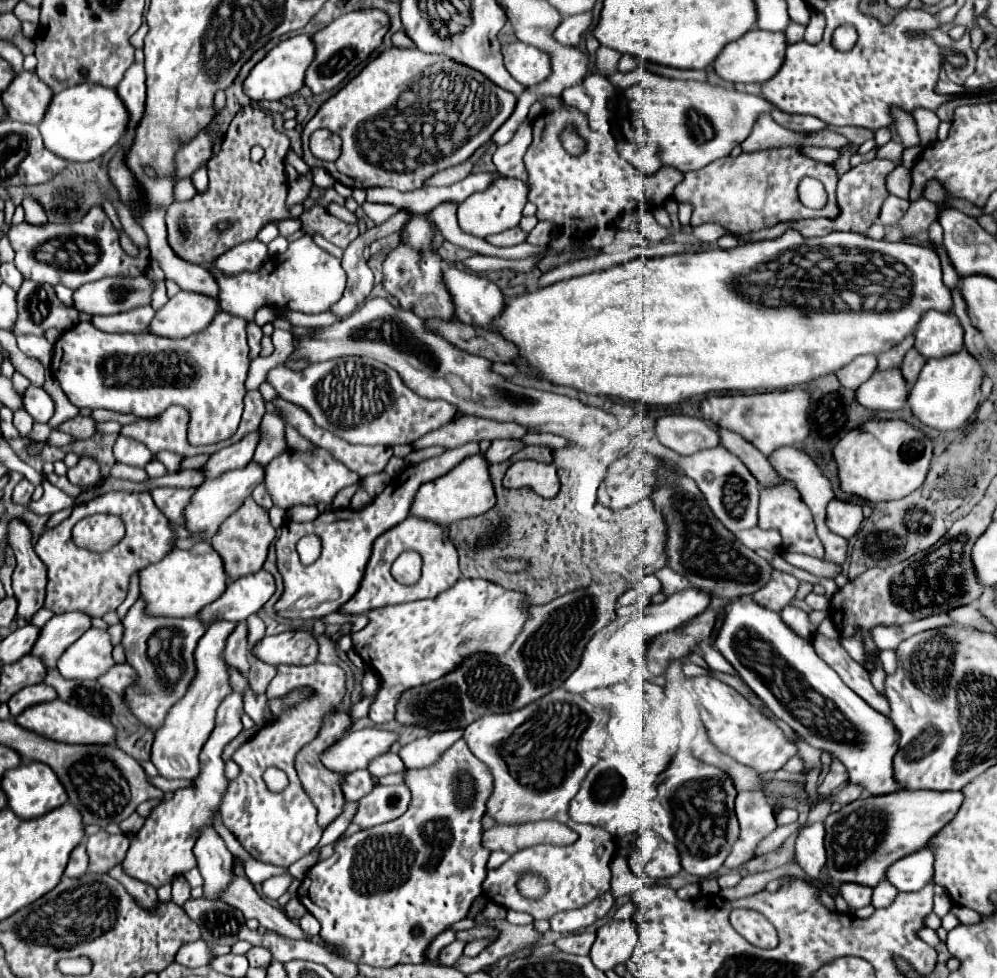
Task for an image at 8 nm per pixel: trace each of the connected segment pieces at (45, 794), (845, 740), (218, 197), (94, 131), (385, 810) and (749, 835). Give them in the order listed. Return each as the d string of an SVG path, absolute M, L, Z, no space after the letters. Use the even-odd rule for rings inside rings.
M23 763L21 767L15 767L13 771L5 773L5 779L1 779L1 789L5 789L7 795L7 807L19 815L19 819L35 819L43 813L67 803L67 793L63 785L59 783L57 775L43 763Z
M751 595L727 603L715 647L781 721L815 749L841 759L849 771L849 781L863 785L871 795L899 789L893 779L893 755L899 747L899 735L891 719L855 695L839 675L815 655L807 639L801 639L801 635L785 627L779 613L759 605Z
M247 105L243 107L231 121L225 139L221 143L219 153L207 163L207 171L209 171L209 189L201 195L195 195L189 201L183 203L171 203L167 207L167 235L169 235L169 245L173 247L173 251L183 257L185 261L197 263L201 267L209 267L209 263L213 263L213 259L217 259L219 255L223 255L225 251L229 251L231 247L255 239L257 233L263 229L265 223L269 223L271 219L289 219L289 211L285 207L285 197L287 197L287 179L283 173L283 161L285 155L291 149L291 141L283 131L277 131L273 125L273 117L271 113ZM253 145L261 145L265 149L265 157L257 163L251 161L249 151Z
M93 83L73 85L61 93L55 93L43 121L39 123L45 147L69 163L85 163L97 159L121 141L125 127L127 109L117 97L117 91Z
M403 783L393 787L377 785L371 793L357 801L357 813L353 815L351 823L359 825L361 829L367 829L379 823L393 821L407 811L409 799L409 789Z
M739 791L735 799L735 813L741 825L741 835L723 863L727 869L735 869L751 861L759 843L777 827L775 813L761 791Z

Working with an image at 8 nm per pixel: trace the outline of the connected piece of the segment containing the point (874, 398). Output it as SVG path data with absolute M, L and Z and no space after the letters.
M899 369L875 371L859 389L857 403L871 411L899 411L907 403L907 383Z

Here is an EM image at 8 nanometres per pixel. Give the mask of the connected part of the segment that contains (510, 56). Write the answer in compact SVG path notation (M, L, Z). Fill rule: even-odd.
M515 39L503 45L503 57L505 57L505 69L511 73L515 81L523 83L525 87L543 83L551 75L549 55L523 41Z

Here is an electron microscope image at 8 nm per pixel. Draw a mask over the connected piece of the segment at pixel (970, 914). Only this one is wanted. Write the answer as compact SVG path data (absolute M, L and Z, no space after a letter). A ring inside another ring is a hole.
M951 905L951 913L961 921L961 923L977 923L981 917L973 911L973 909L965 909L965 907L957 907Z

